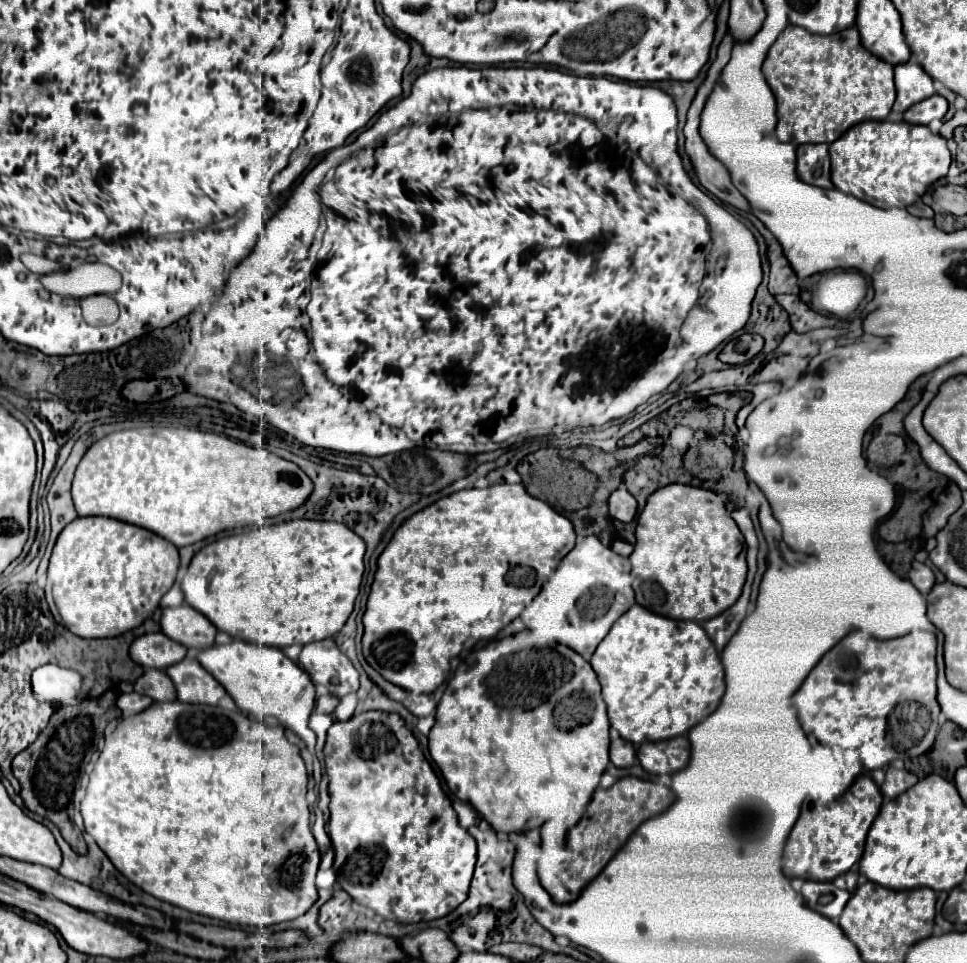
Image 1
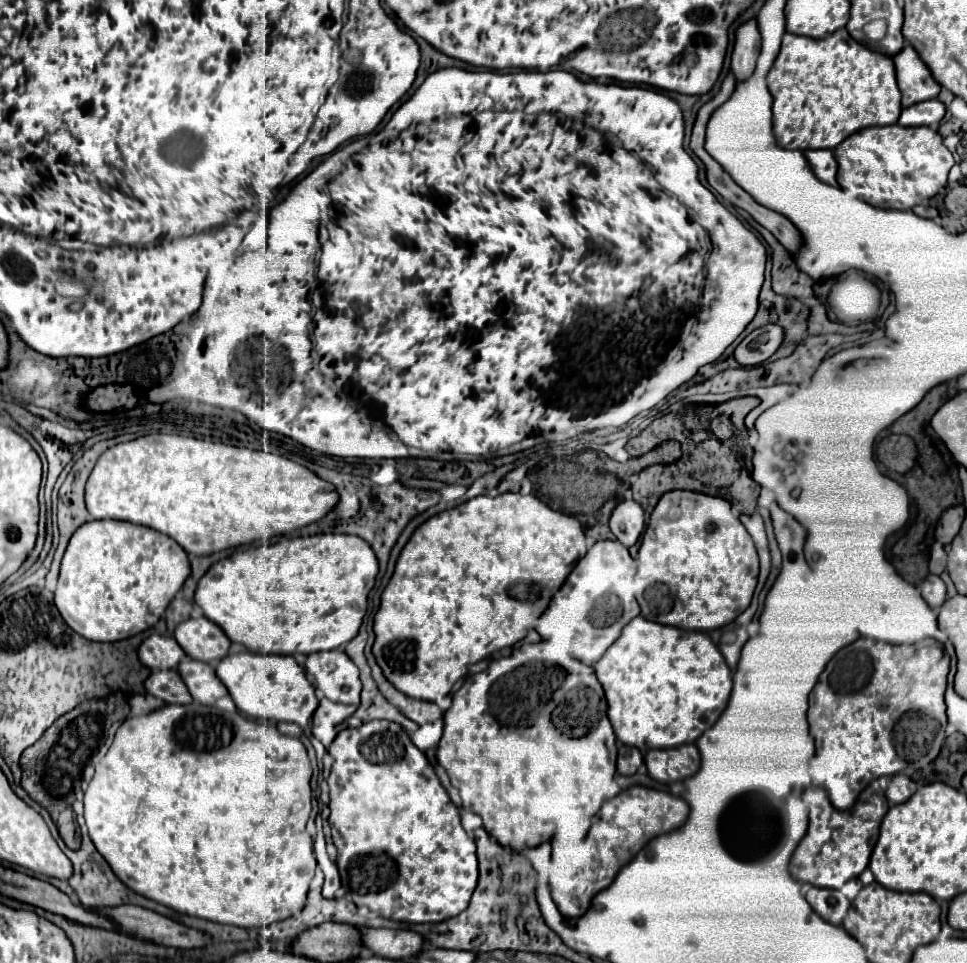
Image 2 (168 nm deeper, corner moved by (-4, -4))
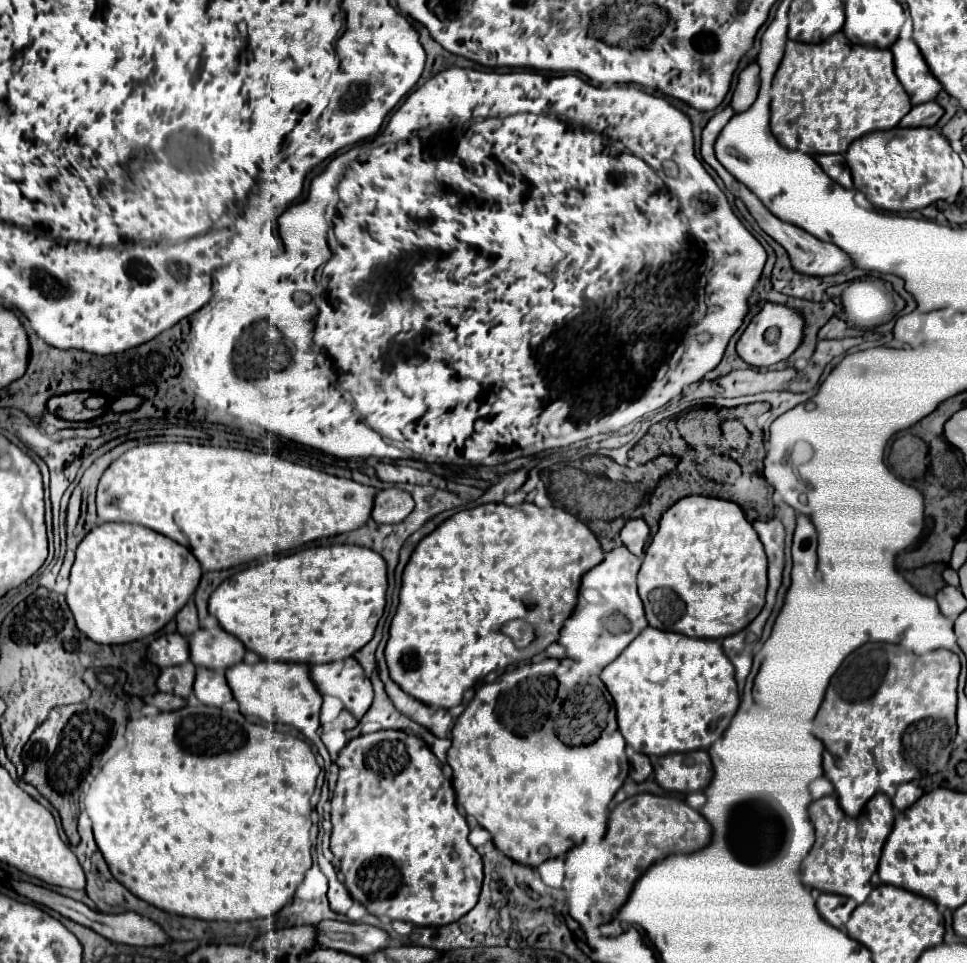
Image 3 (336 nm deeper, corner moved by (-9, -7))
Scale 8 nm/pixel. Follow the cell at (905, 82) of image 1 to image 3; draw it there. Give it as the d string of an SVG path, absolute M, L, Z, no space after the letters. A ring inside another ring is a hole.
M907 20L903 25L898 41L890 47L894 55L894 73L906 93L912 99L912 105L926 103L936 99L942 89L936 77L930 73L918 45L912 39L913 23Z

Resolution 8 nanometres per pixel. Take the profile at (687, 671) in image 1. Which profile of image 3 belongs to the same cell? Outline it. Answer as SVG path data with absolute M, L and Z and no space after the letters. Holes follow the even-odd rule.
M646 627L646 633L642 633L642 637L638 637L638 641L634 641L634 645L630 645L630 649L626 649L622 657L618 657L618 661L606 665L606 669L600 673L600 679L614 699L618 729L624 735L626 743L634 751L646 755L708 749L722 737L740 703L734 681L734 667L724 655L720 641L694 637L690 639L686 635L658 631L654 627Z

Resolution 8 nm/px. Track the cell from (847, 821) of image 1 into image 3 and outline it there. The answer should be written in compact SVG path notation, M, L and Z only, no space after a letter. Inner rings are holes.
M876 793L858 817L846 817L836 797L824 797L810 803L810 821L816 829L816 843L802 861L802 883L824 893L850 897L856 889L870 881L878 867L882 845L894 825L892 799L884 793Z

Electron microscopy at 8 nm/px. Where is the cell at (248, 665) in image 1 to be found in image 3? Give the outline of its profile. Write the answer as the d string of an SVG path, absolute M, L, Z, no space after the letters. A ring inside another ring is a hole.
M260 661L256 665L238 663L226 671L228 685L234 693L234 699L240 703L242 715L256 715L268 723L286 723L296 727L302 735L314 737L320 727L320 707L322 695L316 691L310 681L308 667L298 663L272 663Z

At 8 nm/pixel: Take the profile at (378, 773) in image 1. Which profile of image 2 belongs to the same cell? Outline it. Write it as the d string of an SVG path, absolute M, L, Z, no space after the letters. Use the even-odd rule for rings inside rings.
M373 720L373 722L365 722L359 728L345 728L341 730L333 744L329 746L329 754L333 756L333 768L329 774L329 788L331 788L331 800L329 800L329 808L331 808L331 816L329 816L329 826L331 826L331 836L333 836L333 844L337 846L337 868L341 874L341 886L345 888L345 896L351 898L357 906L367 906L371 912L377 912L383 918L389 920L401 920L401 922L411 922L411 924L429 924L429 922L443 922L447 918L453 918L457 914L461 914L467 906L469 900L473 896L473 890L477 886L477 878L479 878L479 870L477 870L477 854L475 854L475 842L467 836L467 832L461 826L459 820L459 808L455 804L451 804L447 790L441 786L433 766L429 764L429 760L425 758L425 754L411 742L411 738L407 736L407 732L389 720Z

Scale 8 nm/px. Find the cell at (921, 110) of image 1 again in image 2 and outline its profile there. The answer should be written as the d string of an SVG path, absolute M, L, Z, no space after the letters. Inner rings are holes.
M927 100L913 104L901 112L901 126L935 126L945 116L945 104L939 100Z

